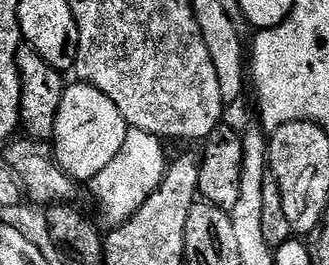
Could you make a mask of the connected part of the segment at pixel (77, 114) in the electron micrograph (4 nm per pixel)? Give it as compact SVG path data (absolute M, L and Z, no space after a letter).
M81 80L67 85L62 94L60 112L56 118L56 128L52 139L52 154L62 165L66 174L79 178L82 184L89 183L95 178L112 160L116 160L116 154L120 148L124 148L124 140L128 123L126 122L120 108L108 98L100 88L89 86Z

